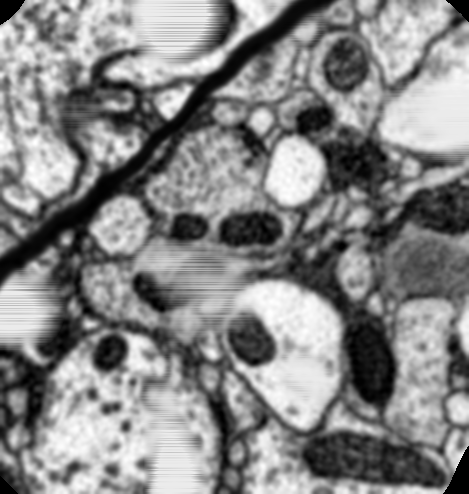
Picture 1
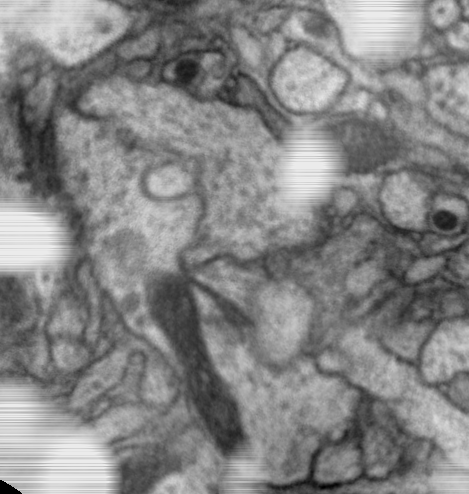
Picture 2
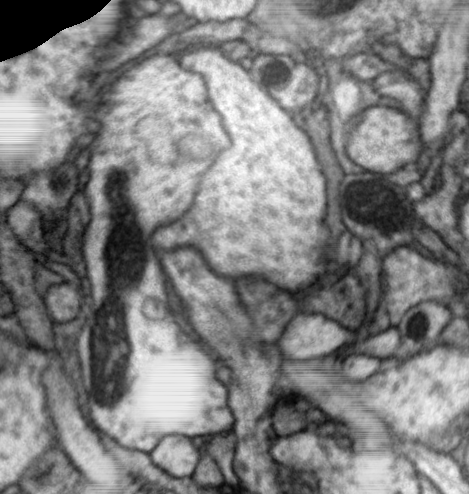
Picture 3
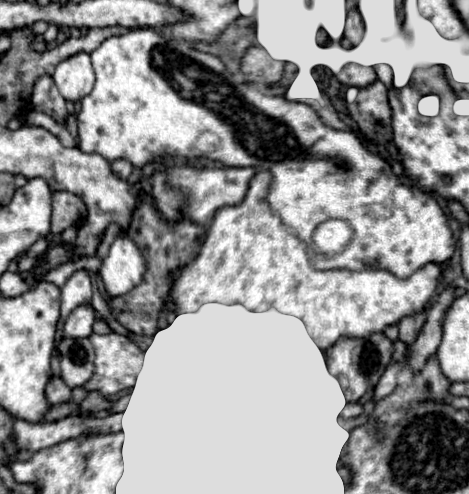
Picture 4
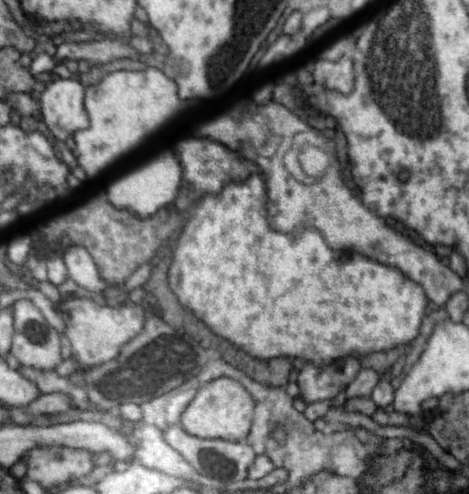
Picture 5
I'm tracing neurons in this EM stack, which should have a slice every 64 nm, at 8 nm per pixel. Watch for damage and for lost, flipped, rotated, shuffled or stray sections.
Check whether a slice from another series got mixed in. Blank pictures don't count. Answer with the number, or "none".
1

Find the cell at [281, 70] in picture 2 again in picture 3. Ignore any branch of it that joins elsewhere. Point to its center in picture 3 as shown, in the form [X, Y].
[385, 139]

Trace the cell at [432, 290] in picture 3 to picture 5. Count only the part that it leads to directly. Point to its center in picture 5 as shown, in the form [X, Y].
[95, 332]

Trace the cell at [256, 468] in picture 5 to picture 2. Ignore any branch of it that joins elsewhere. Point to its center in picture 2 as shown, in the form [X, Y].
[267, 19]

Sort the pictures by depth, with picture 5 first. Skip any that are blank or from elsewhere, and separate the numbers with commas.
5, 2, 4, 3

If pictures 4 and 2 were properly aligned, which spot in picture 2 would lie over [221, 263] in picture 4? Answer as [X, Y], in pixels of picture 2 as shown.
[268, 231]

